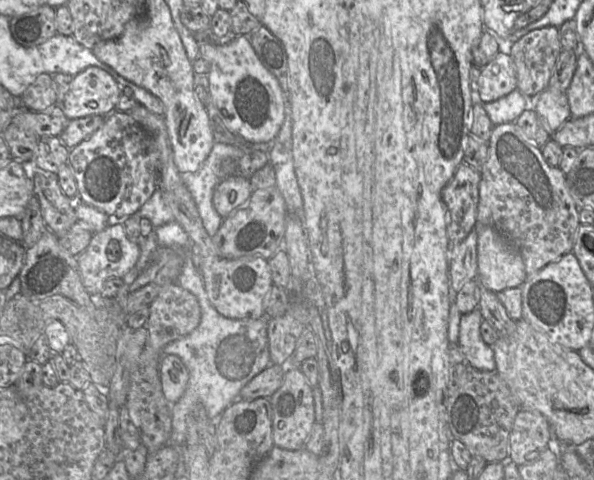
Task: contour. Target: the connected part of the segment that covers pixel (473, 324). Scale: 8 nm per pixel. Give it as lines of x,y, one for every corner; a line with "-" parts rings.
478,307
462,314
457,344
472,367
480,371
495,371
493,349
484,342
480,334
483,320

